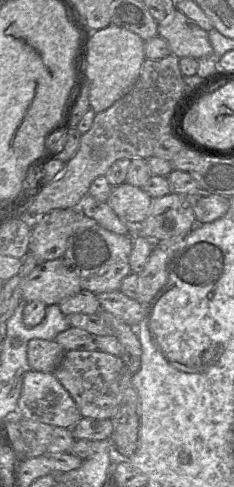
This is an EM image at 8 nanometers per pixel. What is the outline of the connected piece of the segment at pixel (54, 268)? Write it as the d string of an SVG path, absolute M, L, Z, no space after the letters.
M63 258L38 264L21 280L22 300L41 301L47 306L57 304L82 290L75 271Z

